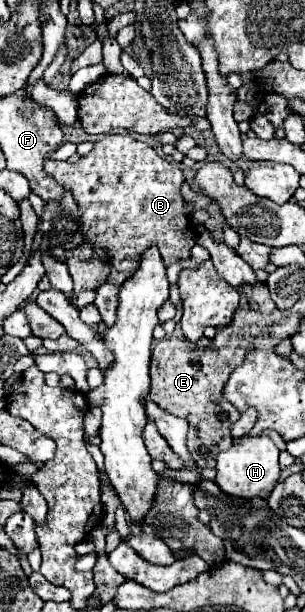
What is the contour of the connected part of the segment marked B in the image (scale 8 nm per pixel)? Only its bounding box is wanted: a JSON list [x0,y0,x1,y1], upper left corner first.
[45,134,197,326]

